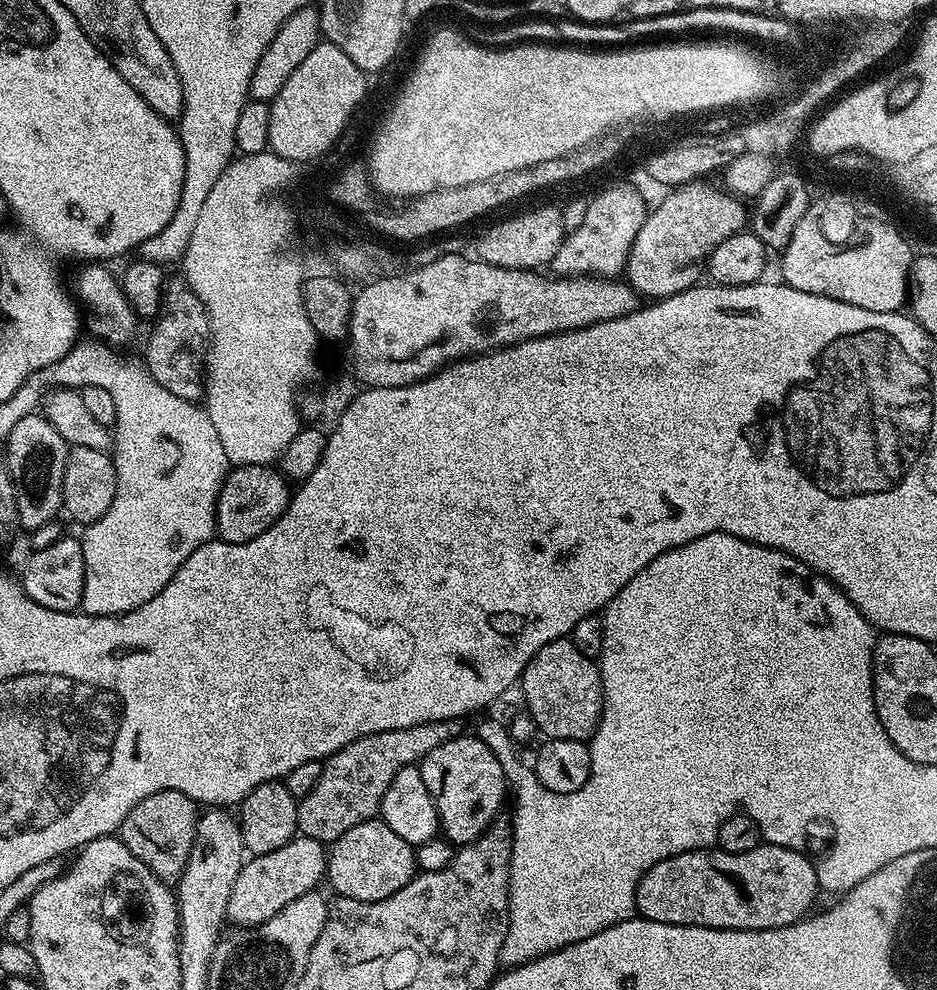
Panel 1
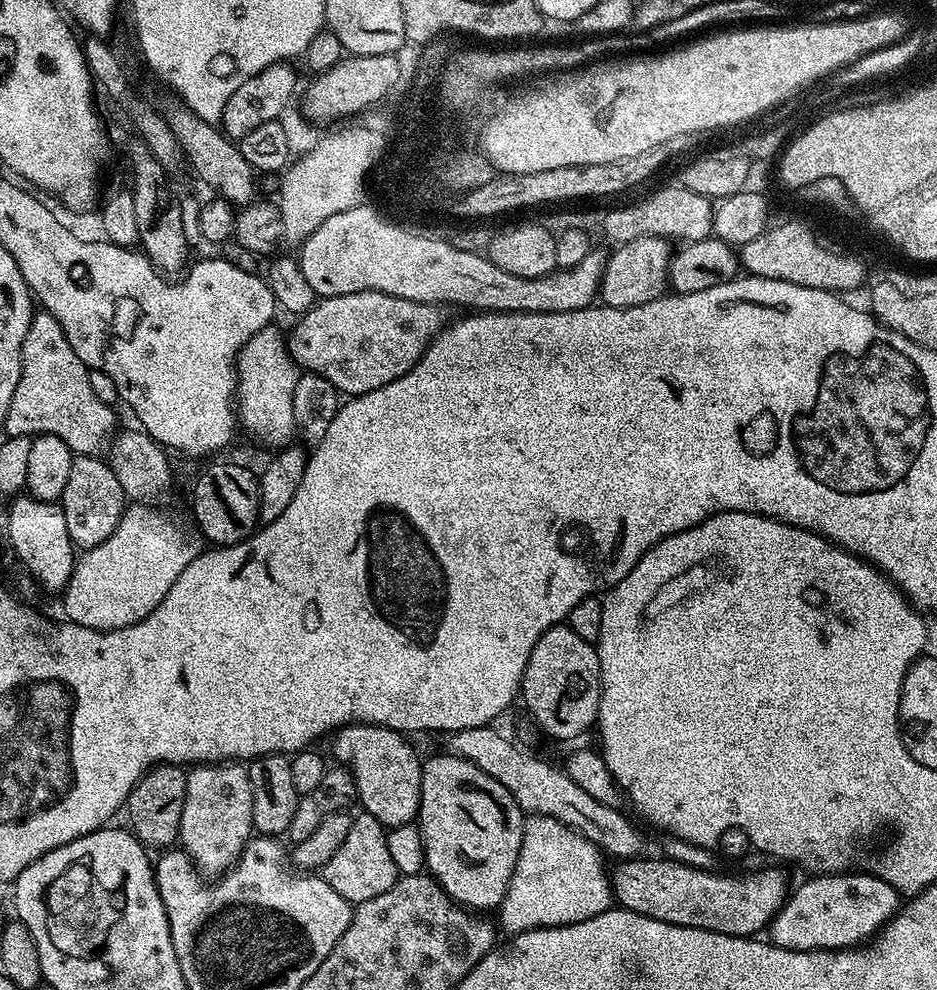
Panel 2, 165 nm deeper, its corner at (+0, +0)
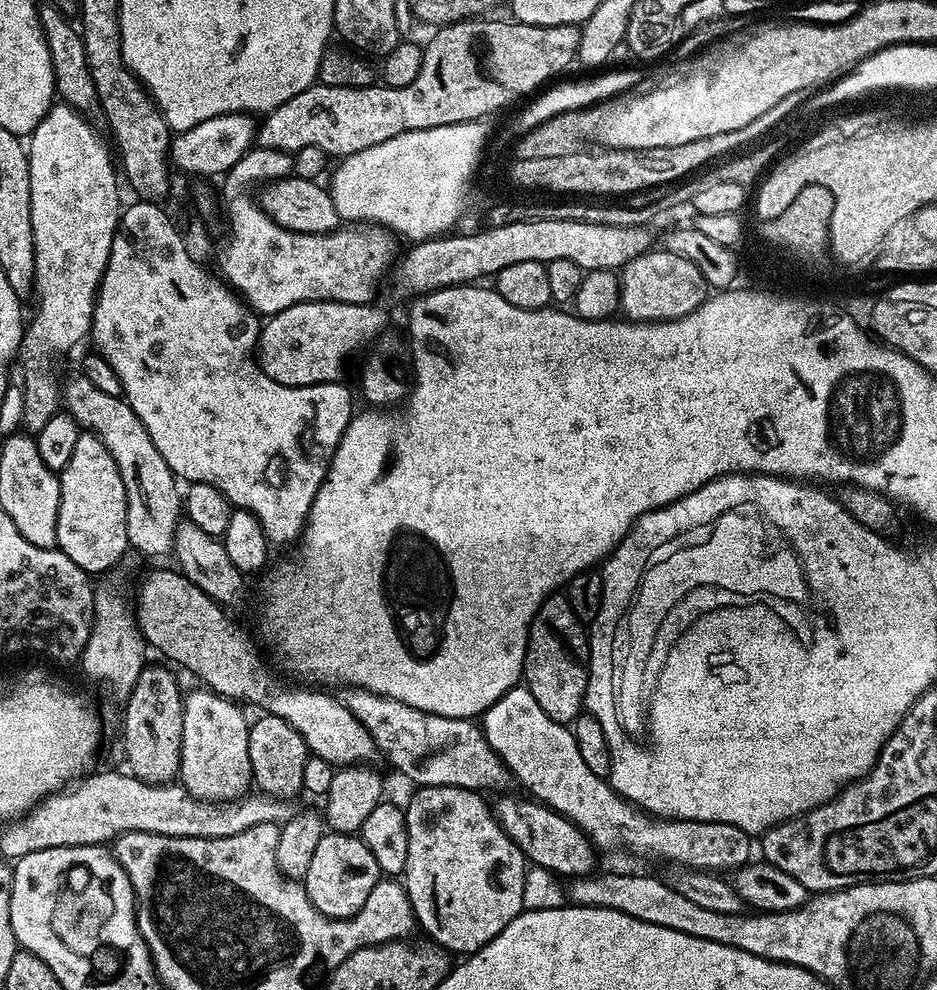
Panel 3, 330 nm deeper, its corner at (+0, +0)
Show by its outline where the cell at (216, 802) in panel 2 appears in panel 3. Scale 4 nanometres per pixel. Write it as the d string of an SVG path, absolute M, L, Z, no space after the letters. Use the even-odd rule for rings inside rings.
M211 690L200 691L204 692L192 692L189 696L187 693L183 697L179 783L196 800L239 800L249 795L254 784L248 741L249 717L244 717L245 709L237 701L227 700Z

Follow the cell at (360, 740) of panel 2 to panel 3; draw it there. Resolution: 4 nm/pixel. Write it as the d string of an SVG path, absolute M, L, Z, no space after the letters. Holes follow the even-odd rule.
M156 568L153 572L146 573L140 589L136 592L136 600L134 596L134 611L136 624L140 627L145 645L149 649L157 648L165 656L163 657L165 661L173 660L168 662L173 665L181 664L188 672L196 672L197 678L204 683L201 685L217 692L219 696L224 696L227 700L243 702L245 705L253 704L254 707L260 708L256 710L263 710L267 715L277 716L290 722L290 726L294 726L294 730L302 734L302 742L306 742L311 755L326 758L326 762L334 766L367 765L372 762L372 759L377 759L374 738L370 738L370 732L358 722L358 718L354 718L352 711L343 702L337 697L335 700L326 693L329 692L326 690L311 692L308 688L287 688L274 673L268 672L260 664L260 656L256 653L251 638L224 613L227 611L202 590L198 590L198 586L194 586L194 582L187 580L183 572Z

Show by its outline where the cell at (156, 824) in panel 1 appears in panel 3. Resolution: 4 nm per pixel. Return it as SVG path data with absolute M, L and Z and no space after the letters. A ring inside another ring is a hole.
M149 663L141 670L131 692L127 693L128 705L124 708L126 771L147 784L170 784L180 775L184 701L180 684L171 672L173 669L160 664Z

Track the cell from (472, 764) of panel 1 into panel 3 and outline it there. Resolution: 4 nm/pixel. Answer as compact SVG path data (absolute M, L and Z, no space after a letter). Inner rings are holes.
M420 786L415 791L404 808L410 847L406 849L402 883L408 891L416 923L421 929L424 927L428 935L425 937L449 953L471 954L486 946L486 942L506 930L506 926L510 926L510 922L525 911L522 898L526 871L524 855L502 830L493 805L487 804L481 793L454 786Z

